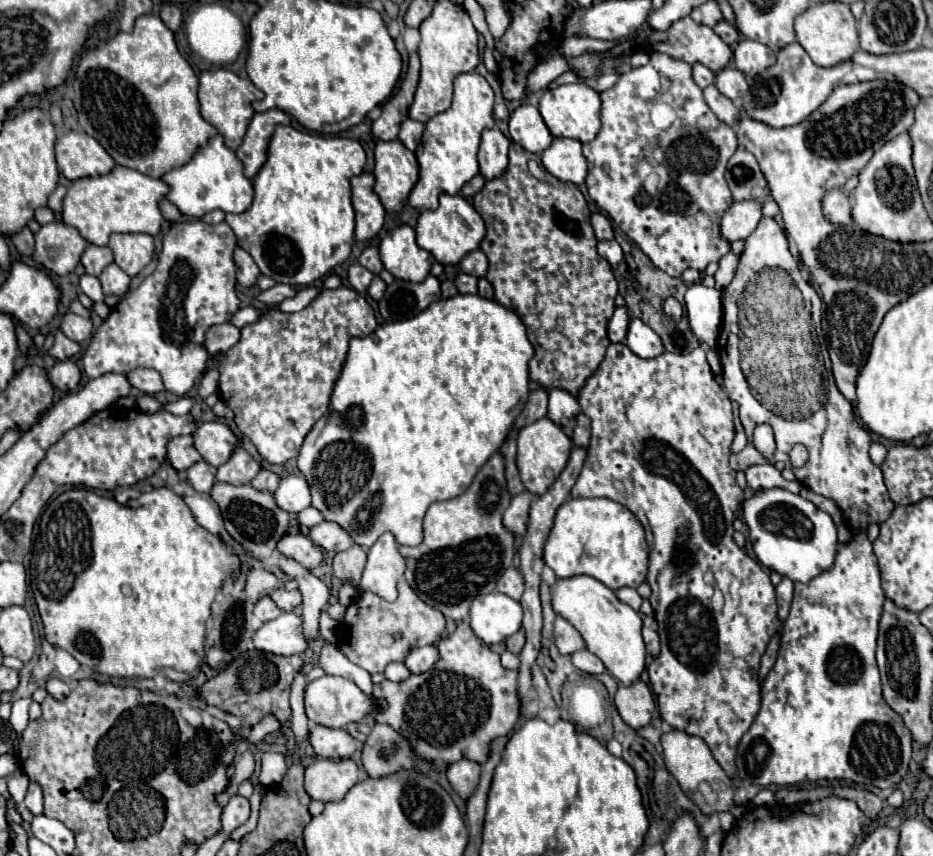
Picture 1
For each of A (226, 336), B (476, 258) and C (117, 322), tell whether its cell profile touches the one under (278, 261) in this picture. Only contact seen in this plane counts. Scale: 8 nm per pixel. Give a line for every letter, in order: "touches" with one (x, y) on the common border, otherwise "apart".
A: apart
B: apart
C: touches (232, 231)

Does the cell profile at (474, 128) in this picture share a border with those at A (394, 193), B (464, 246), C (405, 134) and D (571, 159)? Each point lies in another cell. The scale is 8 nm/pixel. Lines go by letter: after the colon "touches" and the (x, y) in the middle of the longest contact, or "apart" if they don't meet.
A: touches (418, 175)
B: touches (438, 200)
C: touches (421, 137)
D: apart

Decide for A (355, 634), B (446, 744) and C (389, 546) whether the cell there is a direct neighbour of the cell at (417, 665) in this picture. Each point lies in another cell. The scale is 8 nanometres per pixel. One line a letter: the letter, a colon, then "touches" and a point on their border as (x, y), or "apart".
A: touches (417, 646)
B: touches (433, 665)
C: apart

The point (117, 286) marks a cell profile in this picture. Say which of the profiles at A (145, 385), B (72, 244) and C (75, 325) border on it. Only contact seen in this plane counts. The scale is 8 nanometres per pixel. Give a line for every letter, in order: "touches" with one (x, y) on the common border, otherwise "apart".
A: apart
B: apart
C: apart

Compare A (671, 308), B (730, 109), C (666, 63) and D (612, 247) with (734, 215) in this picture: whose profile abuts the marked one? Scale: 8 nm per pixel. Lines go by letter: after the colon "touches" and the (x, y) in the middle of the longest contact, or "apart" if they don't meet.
A: apart
B: apart
C: touches (720, 222)
D: apart

